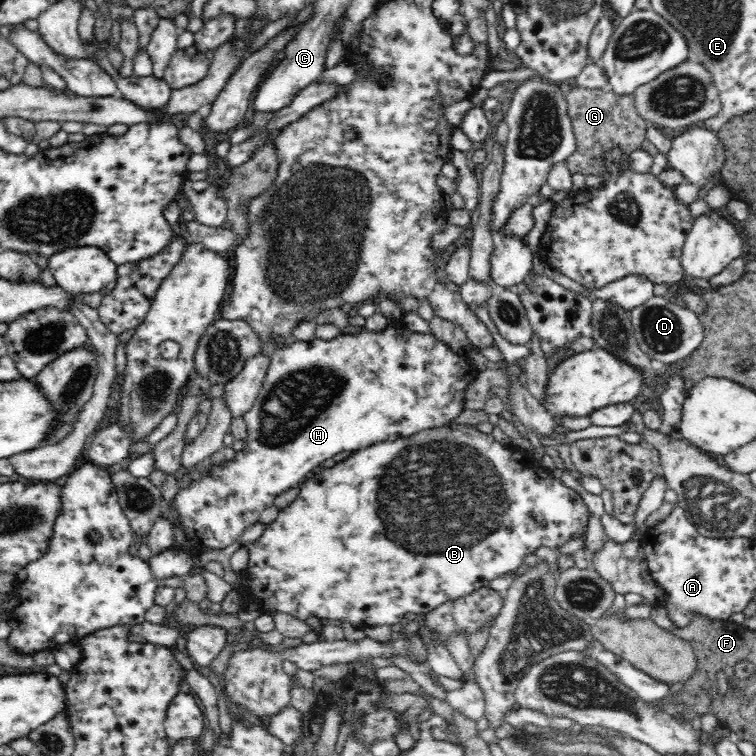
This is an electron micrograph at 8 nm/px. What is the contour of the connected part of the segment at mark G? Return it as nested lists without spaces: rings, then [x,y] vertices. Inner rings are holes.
[[[568,84],[565,90],[568,115],[572,117],[572,128],[576,135],[576,152],[568,156],[565,162],[573,174],[594,174],[606,176],[610,167],[604,165],[606,152],[617,148],[621,152],[621,161],[615,170],[624,172],[630,160],[630,154],[640,150],[646,140],[646,132],[651,126],[638,113],[634,104],[633,93],[618,94],[611,88],[588,88]]]

